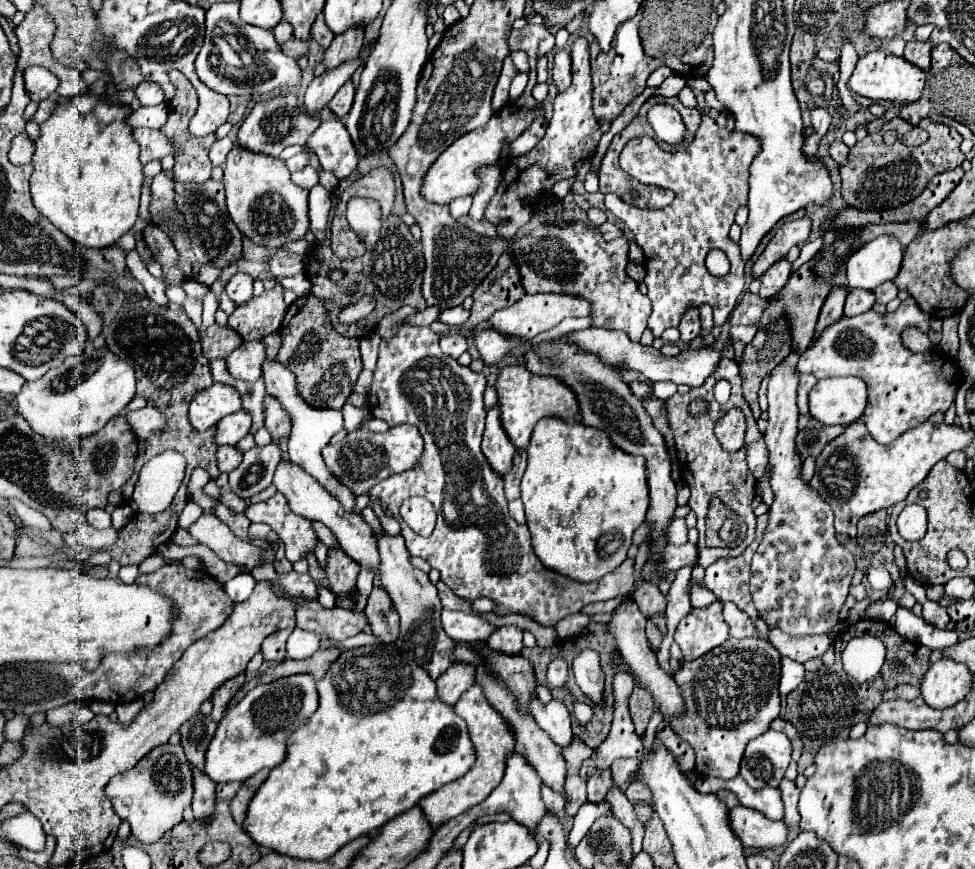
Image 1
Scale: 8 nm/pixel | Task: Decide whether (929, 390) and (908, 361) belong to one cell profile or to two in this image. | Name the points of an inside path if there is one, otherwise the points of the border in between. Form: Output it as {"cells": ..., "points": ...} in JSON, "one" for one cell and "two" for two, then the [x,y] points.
{"cells":"one","points":[[916,376]]}

